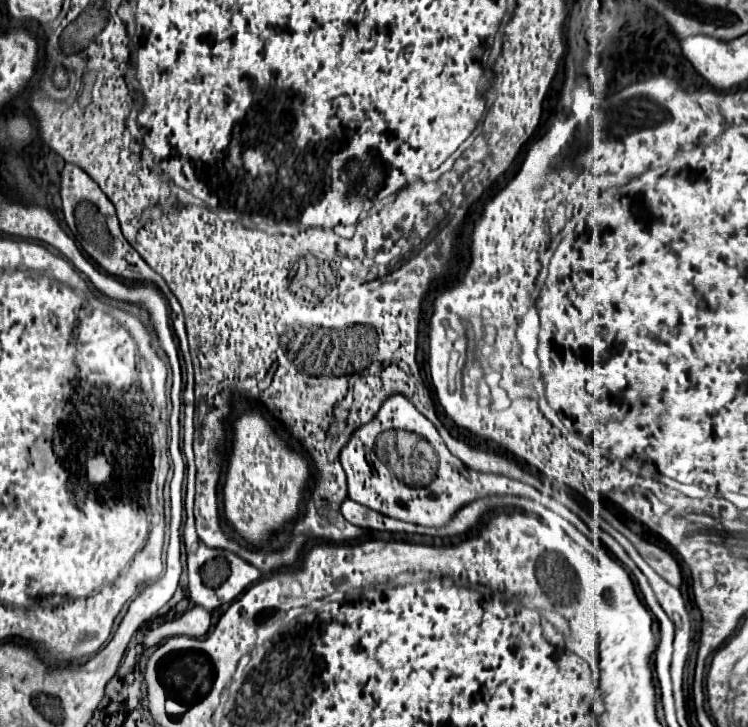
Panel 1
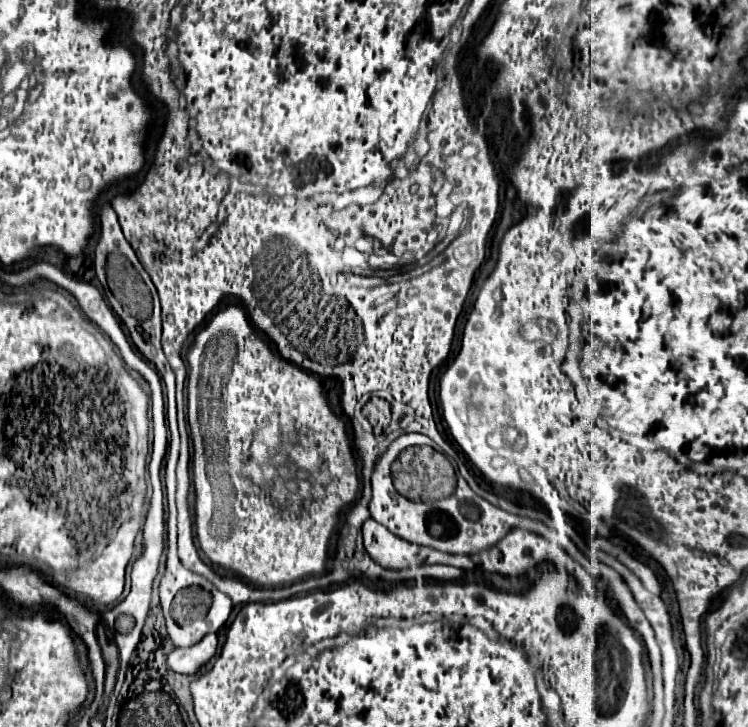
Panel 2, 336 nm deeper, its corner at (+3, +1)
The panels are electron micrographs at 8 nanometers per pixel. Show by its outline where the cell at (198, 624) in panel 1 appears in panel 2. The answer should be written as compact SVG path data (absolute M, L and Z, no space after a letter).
M210 633L194 647L174 649L168 655L168 667L176 673L182 673L182 675L194 675L214 657L216 645L218 645L218 639L216 639L216 635Z

